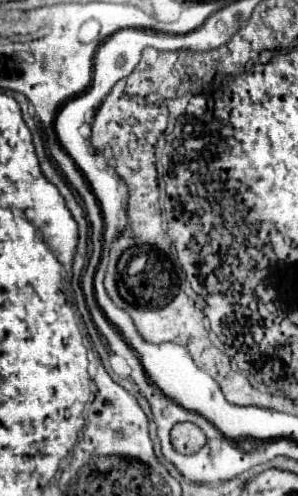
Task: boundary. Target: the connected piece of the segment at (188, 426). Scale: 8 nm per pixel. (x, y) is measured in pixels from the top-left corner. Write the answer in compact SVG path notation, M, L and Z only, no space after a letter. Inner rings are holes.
M176 423L172 427L172 433L170 433L170 439L172 439L172 445L178 453L196 453L198 449L204 447L206 443L206 437L202 433L200 427L196 427L194 423Z

